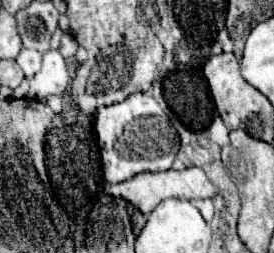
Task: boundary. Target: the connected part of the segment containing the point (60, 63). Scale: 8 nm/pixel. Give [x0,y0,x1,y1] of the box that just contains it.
[29,49,69,99]

